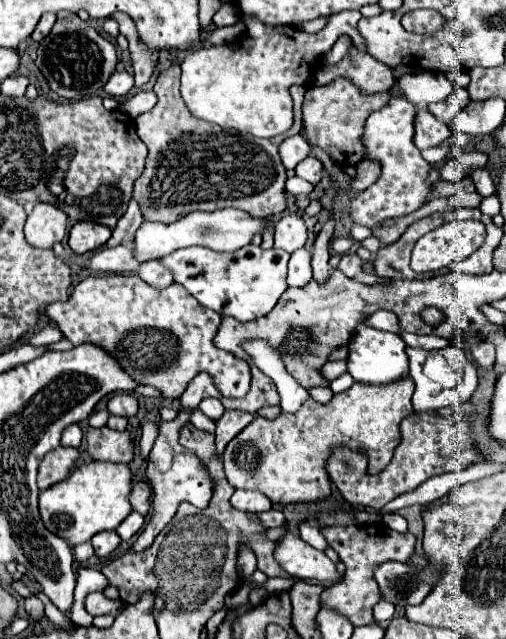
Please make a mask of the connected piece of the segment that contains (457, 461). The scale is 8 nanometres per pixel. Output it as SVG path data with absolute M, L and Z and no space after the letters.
M434 412L412 414L402 420L400 424L402 440L394 450L390 464L380 474L368 474L368 459L365 454L352 452L350 448L334 448L328 460L328 474L332 482L342 492L344 500L352 506L368 506L368 508L382 508L396 496L414 490L428 478L436 474L458 472L478 460L478 454L472 450L472 440L468 436L468 424L462 414L454 414L450 418L440 418Z

